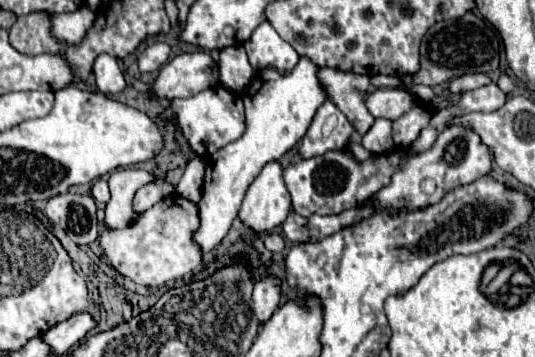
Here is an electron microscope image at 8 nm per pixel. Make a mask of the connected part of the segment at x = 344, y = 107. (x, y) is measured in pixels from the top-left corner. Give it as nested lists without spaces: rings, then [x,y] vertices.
[[[318,68],[318,78],[328,100],[332,100],[346,114],[356,132],[366,134],[374,122],[374,116],[364,104],[364,94],[370,86],[370,80],[366,76],[336,68]]]

